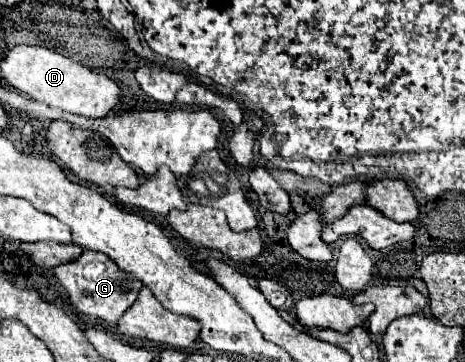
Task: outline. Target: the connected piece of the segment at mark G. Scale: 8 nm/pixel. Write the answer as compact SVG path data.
M83 251L79 259L53 267L53 275L59 279L59 283L69 295L71 305L77 311L89 317L99 317L107 323L117 323L119 315L123 315L127 307L133 305L139 295L139 289L143 287L133 275L123 273L107 255L95 251Z

